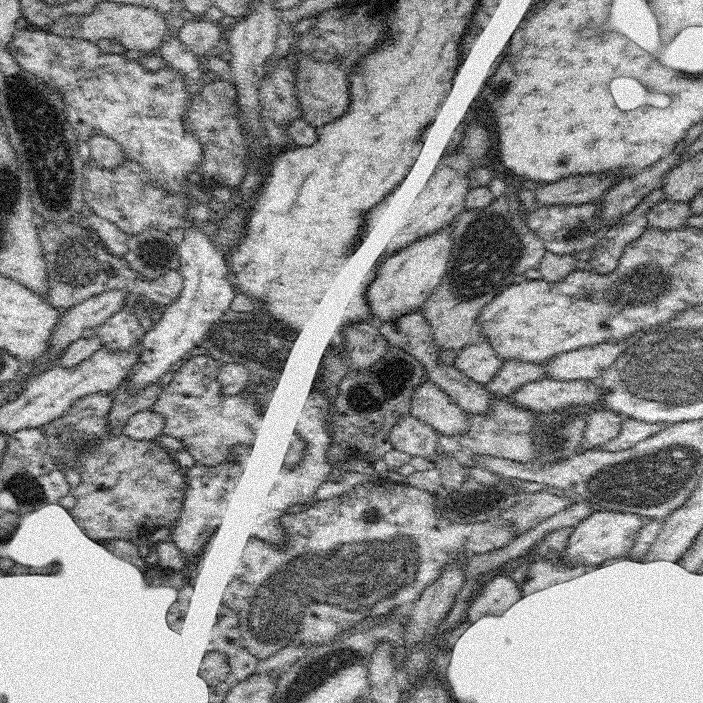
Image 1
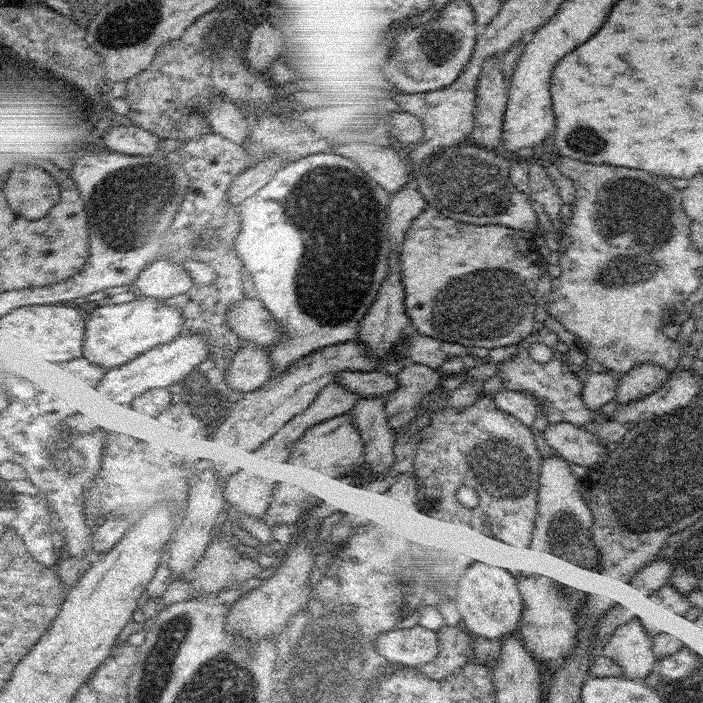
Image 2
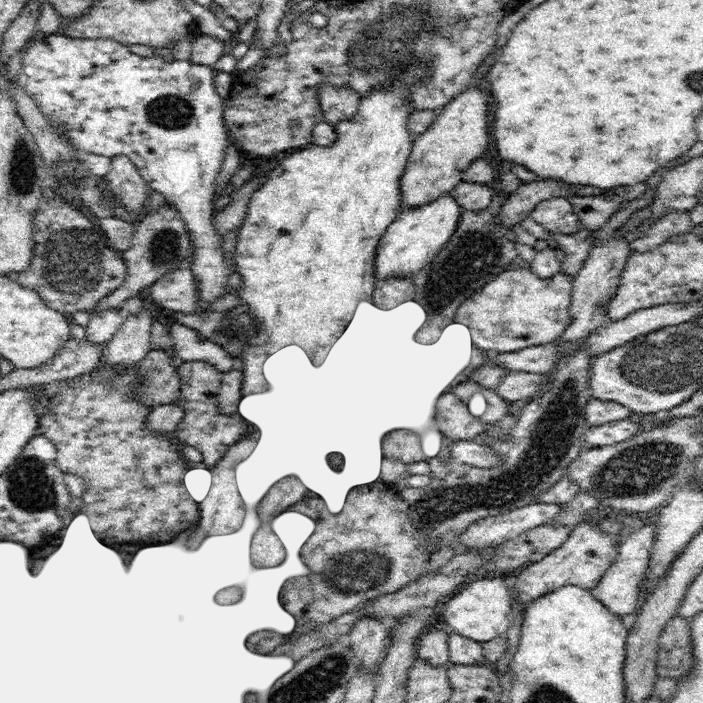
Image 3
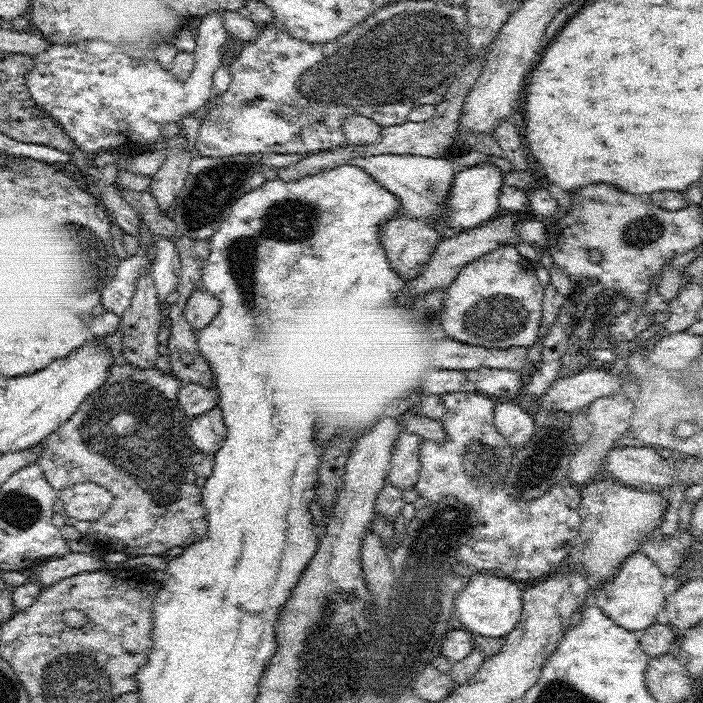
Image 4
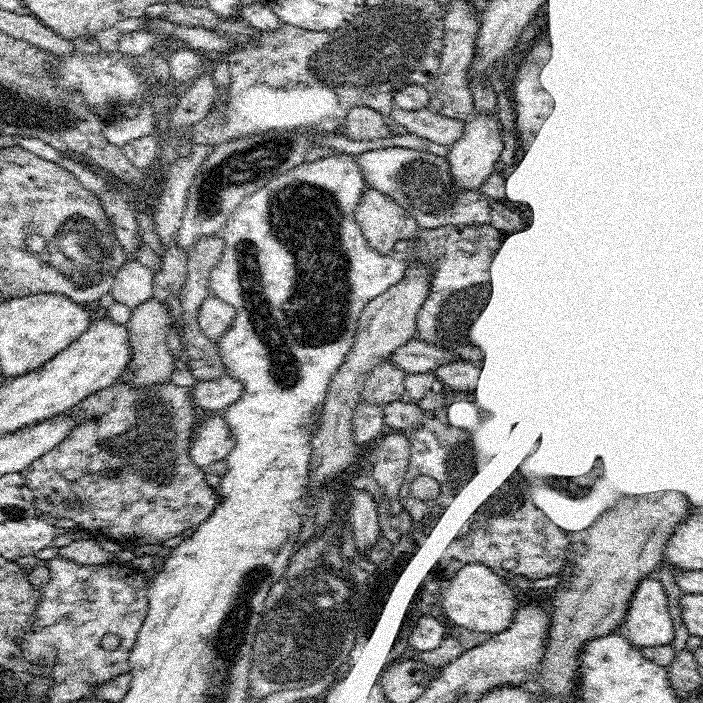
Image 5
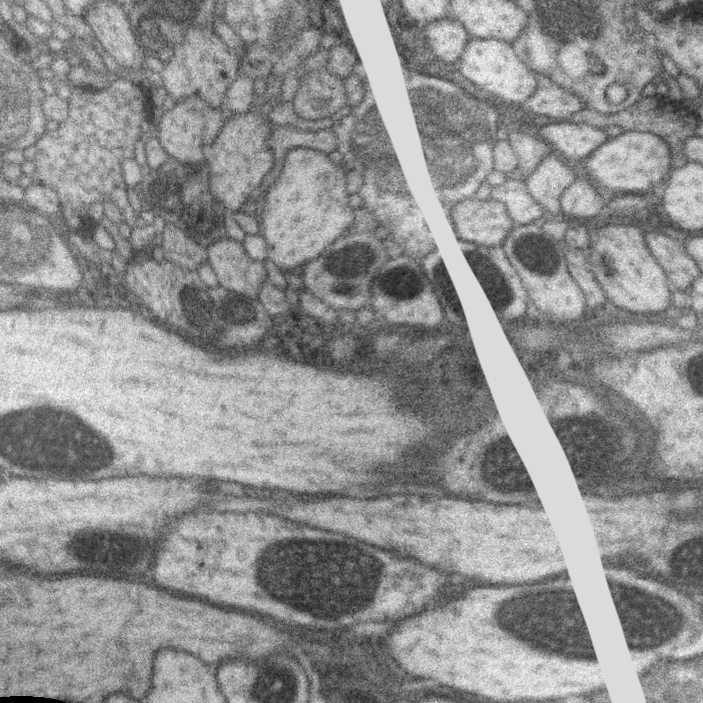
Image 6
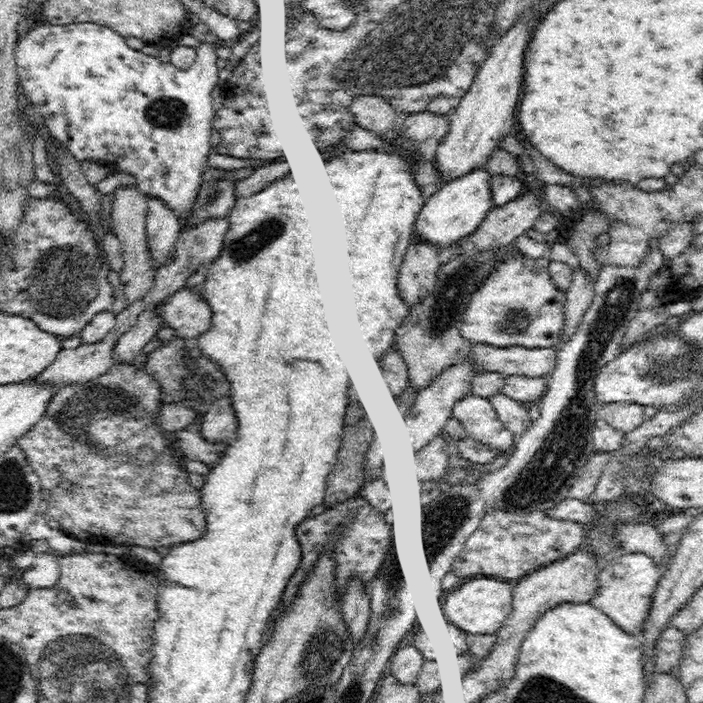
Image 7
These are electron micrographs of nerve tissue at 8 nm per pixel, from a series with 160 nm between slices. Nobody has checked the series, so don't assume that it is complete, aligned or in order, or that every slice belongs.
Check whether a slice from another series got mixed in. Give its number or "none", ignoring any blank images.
6

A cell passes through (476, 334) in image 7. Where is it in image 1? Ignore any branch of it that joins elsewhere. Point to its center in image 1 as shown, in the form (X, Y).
(532, 320)

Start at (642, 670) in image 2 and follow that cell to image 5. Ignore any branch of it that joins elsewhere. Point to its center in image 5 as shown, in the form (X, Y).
(650, 625)

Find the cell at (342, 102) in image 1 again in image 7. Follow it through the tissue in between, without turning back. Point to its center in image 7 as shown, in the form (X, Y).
(372, 113)

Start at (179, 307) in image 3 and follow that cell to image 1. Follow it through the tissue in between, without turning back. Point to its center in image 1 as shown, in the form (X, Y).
(77, 265)

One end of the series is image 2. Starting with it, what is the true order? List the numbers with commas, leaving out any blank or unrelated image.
2, 5, 4, 7, 3, 1

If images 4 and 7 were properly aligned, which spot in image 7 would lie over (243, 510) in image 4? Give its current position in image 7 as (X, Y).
(248, 521)

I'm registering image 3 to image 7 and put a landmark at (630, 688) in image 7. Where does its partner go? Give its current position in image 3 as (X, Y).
(626, 686)

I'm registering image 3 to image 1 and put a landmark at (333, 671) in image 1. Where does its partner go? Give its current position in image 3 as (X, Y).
(317, 668)

